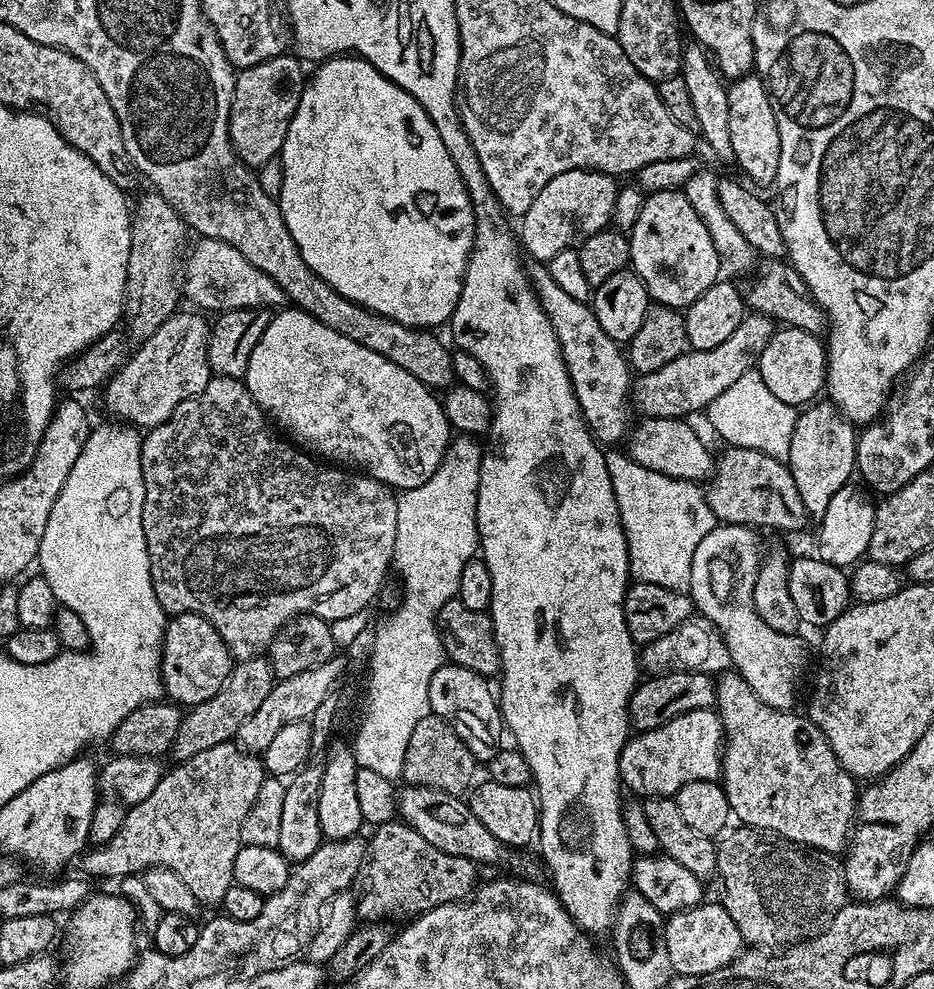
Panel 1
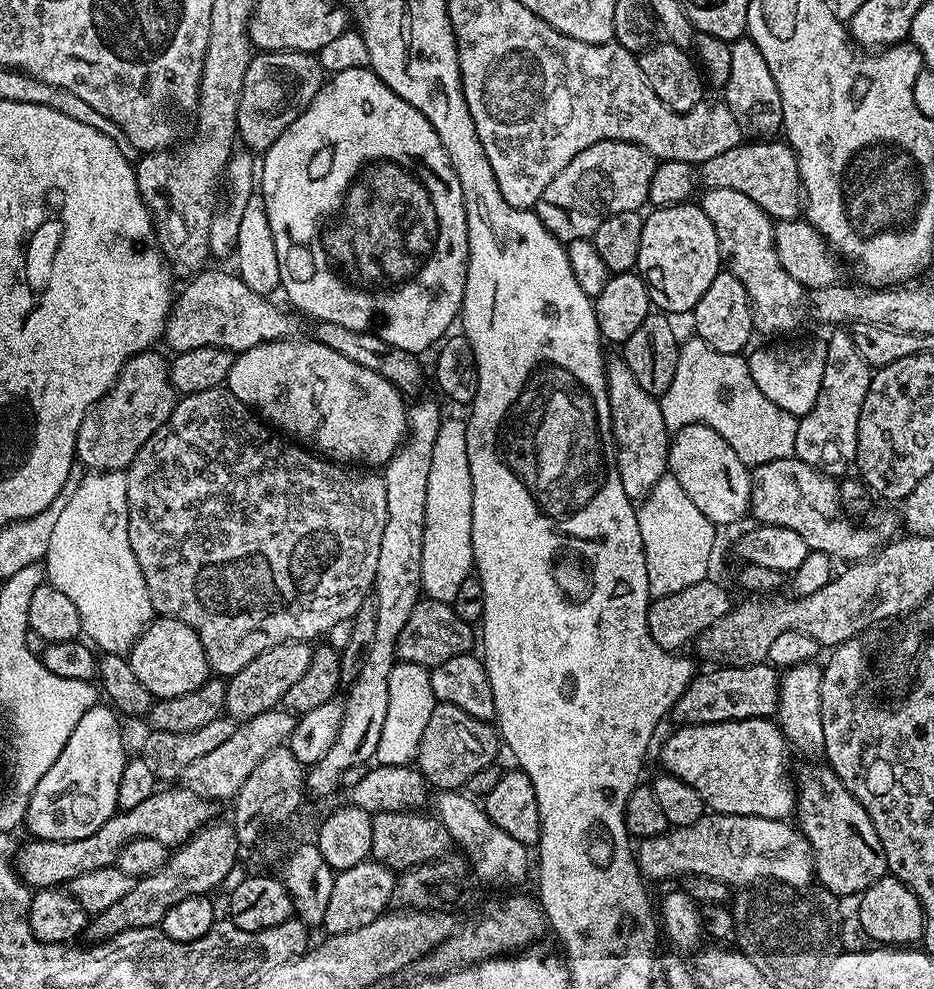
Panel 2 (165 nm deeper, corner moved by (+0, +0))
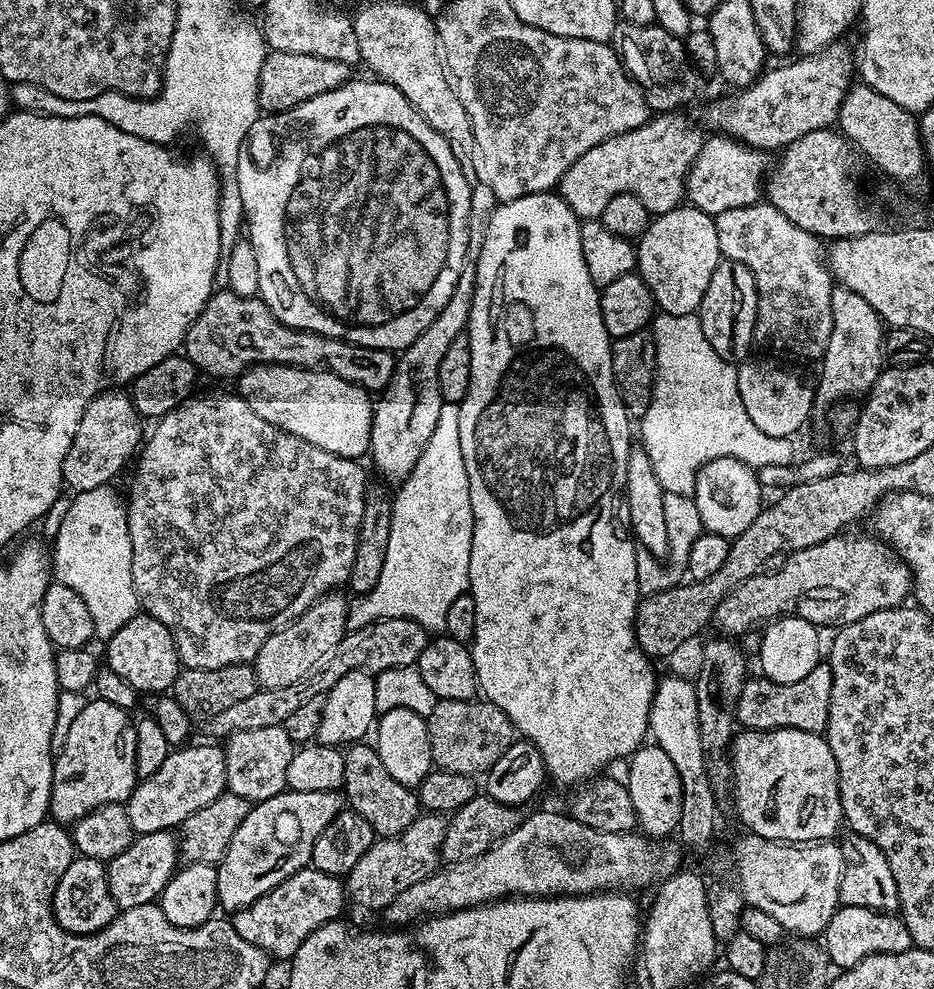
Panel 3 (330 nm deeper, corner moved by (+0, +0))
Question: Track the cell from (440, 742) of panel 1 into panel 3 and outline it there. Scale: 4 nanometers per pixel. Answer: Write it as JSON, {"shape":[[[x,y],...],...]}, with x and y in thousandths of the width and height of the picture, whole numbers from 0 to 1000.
{"shape":[[[511,706],[509,708],[468,708],[465,718],[457,725],[460,758],[463,759],[463,770],[468,778],[484,780],[486,783],[495,783],[509,786],[512,781],[520,783],[542,762],[542,758],[548,753],[550,737],[546,726],[533,718],[522,708]]]}

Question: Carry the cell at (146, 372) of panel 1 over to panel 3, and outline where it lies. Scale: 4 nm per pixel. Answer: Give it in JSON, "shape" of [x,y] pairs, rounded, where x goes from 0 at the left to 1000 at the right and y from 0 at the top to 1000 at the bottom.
{"shape":[[[136,395],[106,396],[92,411],[88,427],[84,427],[84,439],[79,439],[75,455],[71,455],[71,463],[66,467],[70,490],[74,494],[77,492],[78,498],[119,490],[120,484],[132,475],[133,468],[137,464],[140,466],[151,452],[150,429],[152,422]]]}

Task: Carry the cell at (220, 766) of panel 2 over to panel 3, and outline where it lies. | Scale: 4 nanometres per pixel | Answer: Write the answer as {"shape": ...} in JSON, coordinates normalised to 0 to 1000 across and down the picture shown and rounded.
{"shape":[[[234,751],[193,754],[181,759],[178,770],[165,783],[153,786],[135,811],[142,842],[178,841],[192,838],[208,819],[216,819],[242,799],[240,758]]]}

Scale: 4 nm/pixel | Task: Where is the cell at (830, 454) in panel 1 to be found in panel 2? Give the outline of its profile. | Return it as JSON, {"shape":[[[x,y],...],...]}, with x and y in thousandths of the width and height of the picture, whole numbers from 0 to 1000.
{"shape":[[[895,334],[891,341],[885,341],[884,362],[882,363],[882,377],[880,378],[880,390],[876,394],[876,402],[869,414],[855,422],[854,443],[850,443],[851,462],[863,467],[867,472],[892,483],[899,483],[916,464],[916,452],[919,451],[919,423],[923,419],[923,406],[927,406],[927,398],[931,394],[935,373],[930,372],[923,358],[914,350],[912,337],[908,334]]]}

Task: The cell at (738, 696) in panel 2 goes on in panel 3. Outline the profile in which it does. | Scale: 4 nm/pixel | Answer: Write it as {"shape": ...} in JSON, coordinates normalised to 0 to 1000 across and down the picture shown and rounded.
{"shape":[[[875,669],[872,677],[854,690],[834,692],[821,686],[801,686],[789,708],[787,731],[801,738],[823,740],[830,736],[881,741],[889,726],[889,694],[891,683],[884,669]]]}

